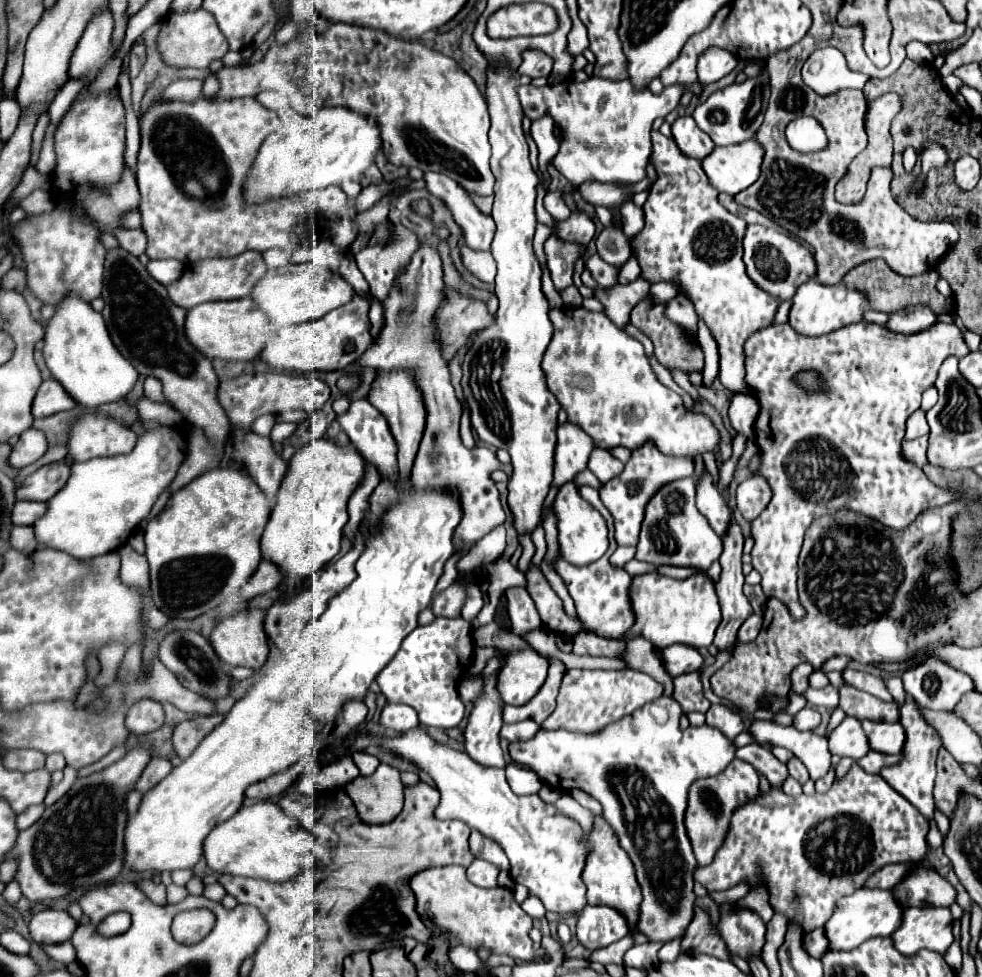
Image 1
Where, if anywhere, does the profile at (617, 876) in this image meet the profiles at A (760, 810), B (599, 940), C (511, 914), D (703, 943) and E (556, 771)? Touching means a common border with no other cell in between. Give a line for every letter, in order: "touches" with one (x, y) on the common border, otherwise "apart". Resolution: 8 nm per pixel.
A: apart
B: touches (614, 909)
C: apart
D: apart
E: touches (632, 865)

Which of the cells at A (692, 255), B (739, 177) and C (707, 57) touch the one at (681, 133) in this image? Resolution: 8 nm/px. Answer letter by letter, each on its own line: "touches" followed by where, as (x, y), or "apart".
A: touches (682, 152)
B: touches (708, 153)
C: apart

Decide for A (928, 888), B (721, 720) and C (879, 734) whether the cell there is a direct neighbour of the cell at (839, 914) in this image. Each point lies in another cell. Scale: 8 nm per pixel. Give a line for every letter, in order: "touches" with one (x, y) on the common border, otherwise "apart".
A: touches (895, 899)
B: apart
C: apart

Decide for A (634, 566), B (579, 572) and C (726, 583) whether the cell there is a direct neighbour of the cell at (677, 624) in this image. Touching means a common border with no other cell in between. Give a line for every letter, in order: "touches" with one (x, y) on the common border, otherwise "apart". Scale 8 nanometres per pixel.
A: touches (644, 573)
B: touches (631, 608)
C: touches (720, 611)

